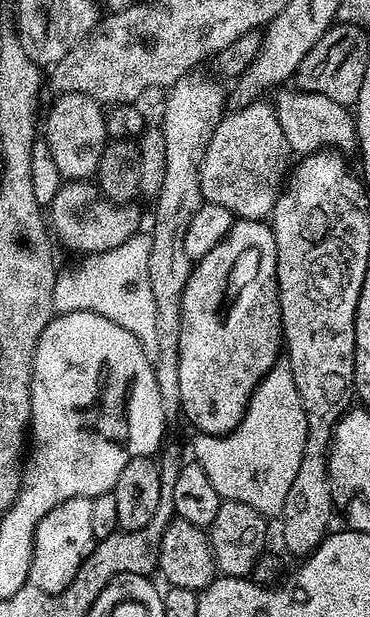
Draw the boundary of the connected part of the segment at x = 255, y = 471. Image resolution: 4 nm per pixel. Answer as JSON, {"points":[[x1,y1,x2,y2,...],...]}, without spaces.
{"points":[[277,361,268,376,256,387,240,425,228,435,197,434,192,443,192,451,196,454,193,455,195,462,199,463,206,477,210,477,210,483,220,494,221,500,245,503,258,509,260,515,273,517,283,512,290,485,294,485,294,477,298,477,298,465,302,465,307,436,306,413,302,397,298,397,298,385,294,385,294,373,290,373,288,362]]}

